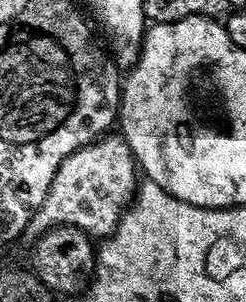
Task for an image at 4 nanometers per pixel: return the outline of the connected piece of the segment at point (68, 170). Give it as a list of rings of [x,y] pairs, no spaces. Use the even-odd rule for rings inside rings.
[[[104,135],[90,145],[82,145],[57,167],[45,199],[27,224],[28,238],[34,239],[55,225],[72,225],[95,239],[106,239],[114,231],[125,202],[137,192],[137,166],[127,140],[121,135],[111,136]]]

